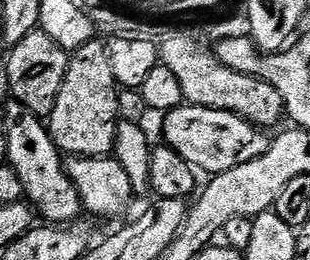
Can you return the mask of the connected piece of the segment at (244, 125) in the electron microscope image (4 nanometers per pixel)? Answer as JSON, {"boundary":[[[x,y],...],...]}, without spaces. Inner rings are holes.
{"boundary":[[[184,103],[167,112],[162,121],[162,140],[165,144],[177,151],[177,155],[181,155],[181,159],[188,161],[196,170],[204,169],[207,175],[224,173],[241,163],[249,163],[249,159],[265,155],[272,142],[264,130],[249,124],[244,117],[209,107]]]}

